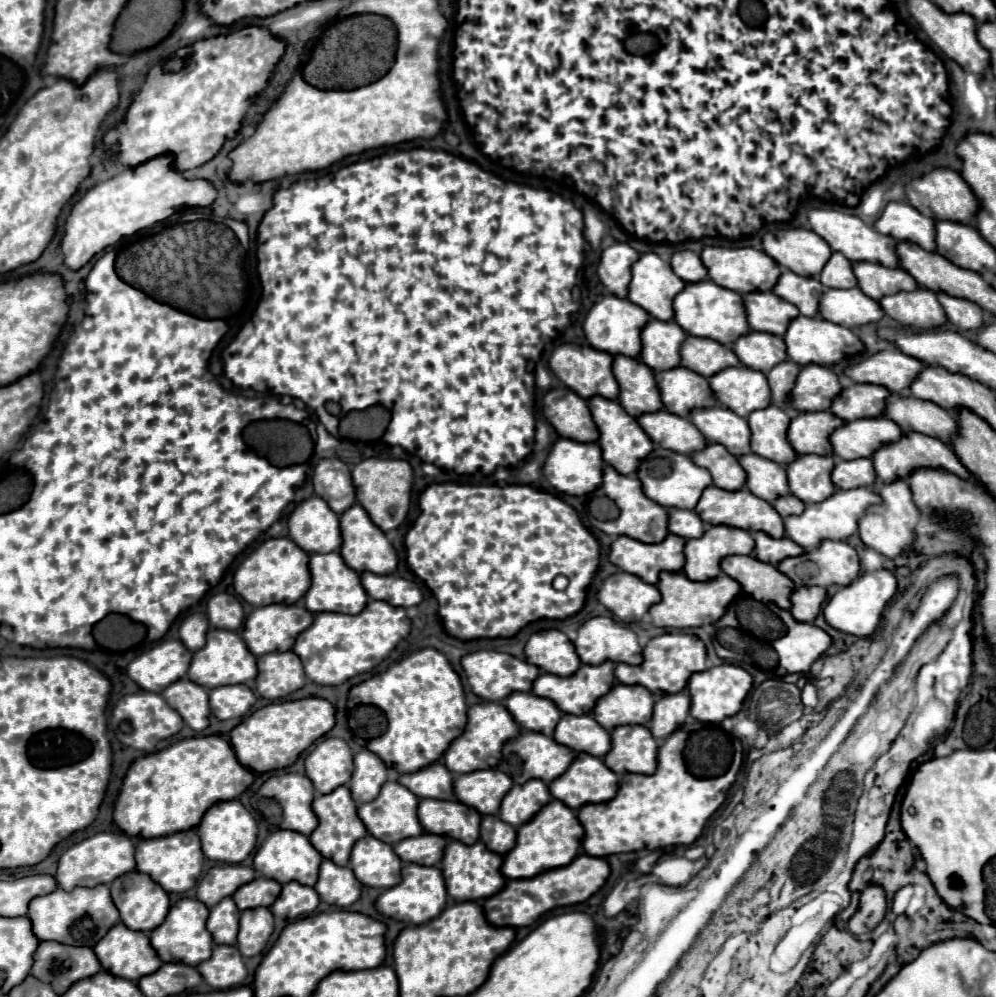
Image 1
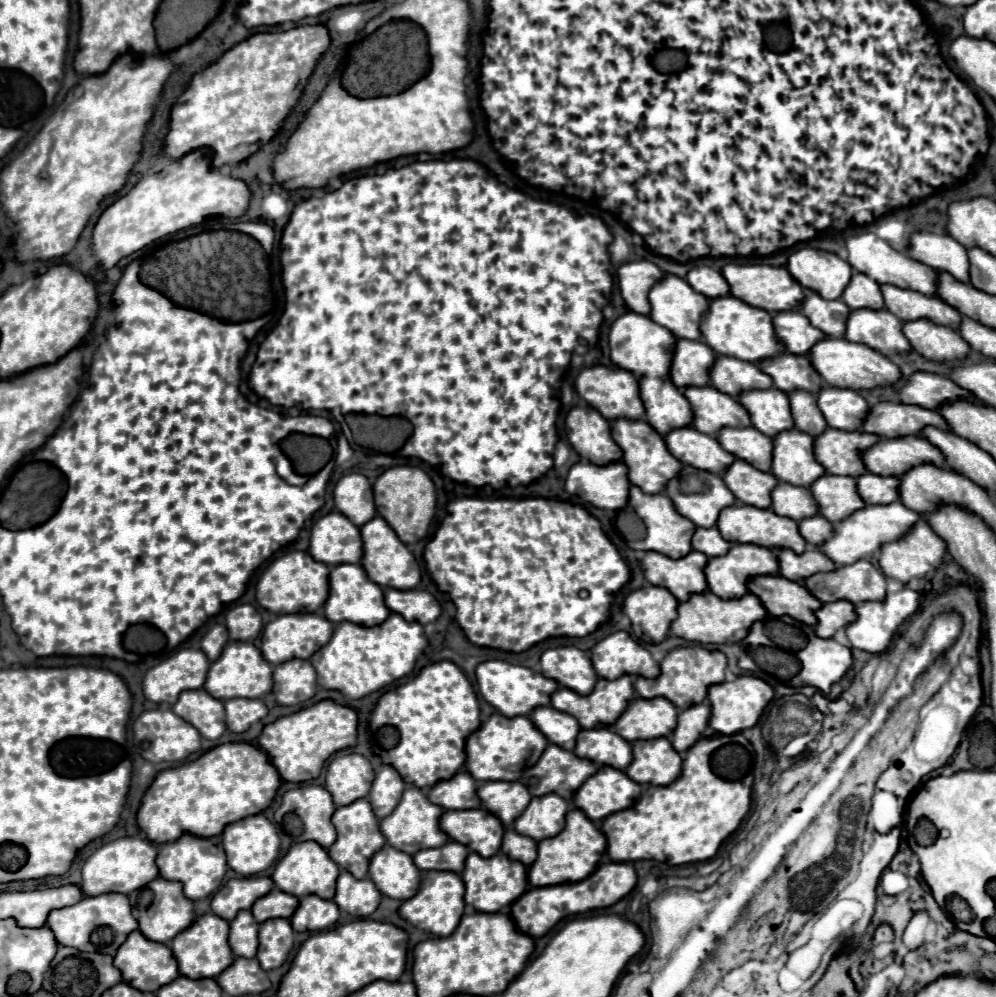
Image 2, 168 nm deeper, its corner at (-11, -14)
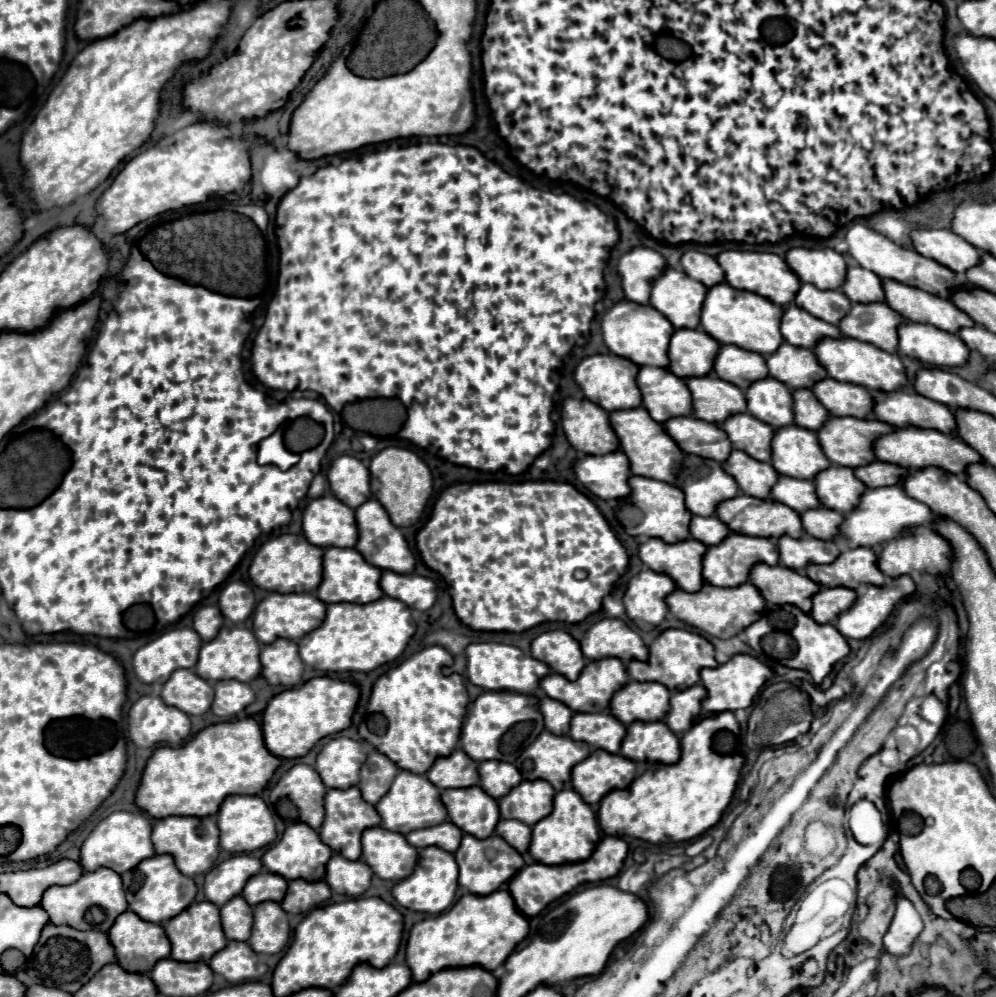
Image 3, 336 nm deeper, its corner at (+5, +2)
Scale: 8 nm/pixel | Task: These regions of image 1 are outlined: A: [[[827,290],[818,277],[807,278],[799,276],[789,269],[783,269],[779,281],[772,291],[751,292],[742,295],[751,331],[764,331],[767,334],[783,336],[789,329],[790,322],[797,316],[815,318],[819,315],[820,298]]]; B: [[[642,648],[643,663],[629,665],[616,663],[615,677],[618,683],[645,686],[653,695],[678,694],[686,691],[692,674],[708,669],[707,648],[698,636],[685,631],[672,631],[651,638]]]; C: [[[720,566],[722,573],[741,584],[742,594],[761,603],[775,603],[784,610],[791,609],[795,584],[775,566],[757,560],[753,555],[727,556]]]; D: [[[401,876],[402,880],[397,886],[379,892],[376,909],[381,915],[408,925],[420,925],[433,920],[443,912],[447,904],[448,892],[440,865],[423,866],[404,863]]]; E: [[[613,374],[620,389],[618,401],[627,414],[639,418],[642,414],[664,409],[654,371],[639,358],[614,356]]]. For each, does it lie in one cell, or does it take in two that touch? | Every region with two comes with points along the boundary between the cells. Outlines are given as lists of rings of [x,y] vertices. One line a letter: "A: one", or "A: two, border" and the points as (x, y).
A: two, border (772, 291), (785, 300), (790, 301), (800, 314)
B: one
C: one
D: one
E: one

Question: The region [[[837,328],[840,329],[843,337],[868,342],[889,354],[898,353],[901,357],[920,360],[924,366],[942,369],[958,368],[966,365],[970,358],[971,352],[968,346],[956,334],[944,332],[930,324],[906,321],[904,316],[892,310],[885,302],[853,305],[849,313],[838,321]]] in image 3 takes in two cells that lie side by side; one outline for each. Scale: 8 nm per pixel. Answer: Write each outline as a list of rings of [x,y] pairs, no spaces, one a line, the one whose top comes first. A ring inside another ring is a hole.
[[[885,302],[855,304],[845,317],[841,317],[837,328],[843,337],[854,338],[873,344],[889,354],[898,353],[898,327],[906,318],[892,310]]]
[[[904,322],[898,335],[898,355],[920,360],[924,366],[950,369],[969,361],[971,352],[961,338],[930,324]]]

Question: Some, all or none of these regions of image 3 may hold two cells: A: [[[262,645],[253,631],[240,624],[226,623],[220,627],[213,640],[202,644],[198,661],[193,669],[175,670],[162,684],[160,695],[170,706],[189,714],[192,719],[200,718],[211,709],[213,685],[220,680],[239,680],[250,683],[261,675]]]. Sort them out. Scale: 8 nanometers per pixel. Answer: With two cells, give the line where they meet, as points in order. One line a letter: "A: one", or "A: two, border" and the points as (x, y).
A: two, border (193, 668), (198, 675), (213, 684)

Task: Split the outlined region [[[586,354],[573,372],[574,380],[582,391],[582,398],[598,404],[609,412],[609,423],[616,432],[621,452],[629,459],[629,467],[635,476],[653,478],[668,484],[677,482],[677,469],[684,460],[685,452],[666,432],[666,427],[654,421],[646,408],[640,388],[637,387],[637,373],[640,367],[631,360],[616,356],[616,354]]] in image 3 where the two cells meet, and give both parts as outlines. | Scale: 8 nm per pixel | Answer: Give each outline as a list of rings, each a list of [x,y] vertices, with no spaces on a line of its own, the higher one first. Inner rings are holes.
[[[591,353],[591,355],[586,354],[573,372],[575,383],[582,391],[582,398],[598,404],[609,413],[616,412],[616,410],[639,408],[640,405],[643,405],[640,388],[637,387],[637,373],[640,367],[633,364],[631,360],[626,360],[613,353]]]
[[[643,405],[639,408],[610,412],[609,423],[612,425],[613,432],[616,432],[621,452],[628,456],[629,467],[633,475],[661,480],[668,484],[677,482],[677,469],[684,460],[685,452],[680,450],[678,444],[666,432],[666,427],[651,418]]]

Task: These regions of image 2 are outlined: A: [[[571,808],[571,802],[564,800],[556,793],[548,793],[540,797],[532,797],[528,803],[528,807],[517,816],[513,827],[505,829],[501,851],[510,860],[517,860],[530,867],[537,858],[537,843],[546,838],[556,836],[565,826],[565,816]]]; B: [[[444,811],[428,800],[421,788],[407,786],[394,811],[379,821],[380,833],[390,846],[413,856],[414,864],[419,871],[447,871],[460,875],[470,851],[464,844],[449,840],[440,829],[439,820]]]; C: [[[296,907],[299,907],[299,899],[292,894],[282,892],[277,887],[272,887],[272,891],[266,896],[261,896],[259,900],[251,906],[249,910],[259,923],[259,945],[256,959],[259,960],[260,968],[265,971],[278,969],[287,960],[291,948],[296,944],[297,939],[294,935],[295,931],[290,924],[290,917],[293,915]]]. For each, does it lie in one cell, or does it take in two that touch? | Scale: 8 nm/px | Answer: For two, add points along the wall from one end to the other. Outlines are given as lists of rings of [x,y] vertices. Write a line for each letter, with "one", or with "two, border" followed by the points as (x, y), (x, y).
A: two, border (512, 829), (515, 829), (522, 835), (531, 837), (536, 843)
B: two, border (449, 840), (438, 847), (419, 849), (412, 855)
C: two, border (288, 919), (271, 918), (259, 923)

